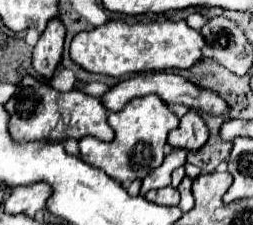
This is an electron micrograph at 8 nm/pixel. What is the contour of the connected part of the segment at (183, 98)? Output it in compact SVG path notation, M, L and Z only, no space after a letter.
M158 72L158 74L142 74L142 76L134 76L130 80L124 80L120 84L116 84L114 88L110 88L104 96L102 96L102 104L112 110L118 112L124 108L124 104L136 96L146 96L146 94L156 94L160 96L166 104L182 104L194 112L210 112L212 116L228 116L230 114L230 106L226 104L226 100L220 100L216 92L210 92L208 88L198 88L196 84L190 84L188 80L184 80L178 74L170 74L170 72Z

